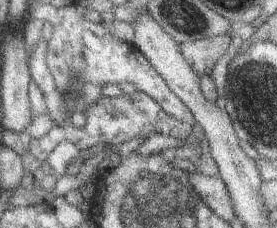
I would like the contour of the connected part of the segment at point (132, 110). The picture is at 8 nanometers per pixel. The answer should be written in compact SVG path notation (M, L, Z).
M137 90L132 93L123 93L117 97L100 96L97 102L91 104L89 110L85 110L84 115L86 116L86 124L82 127L75 127L69 123L65 126L54 127L43 138L32 138L29 143L29 150L25 154L20 154L23 168L33 174L35 170L47 164L46 160L49 154L65 140L75 144L82 151L99 142L105 145L121 145L135 137L144 140L151 138L152 134L162 134L177 138L177 140L185 140L192 128L188 123L167 114L155 100Z

